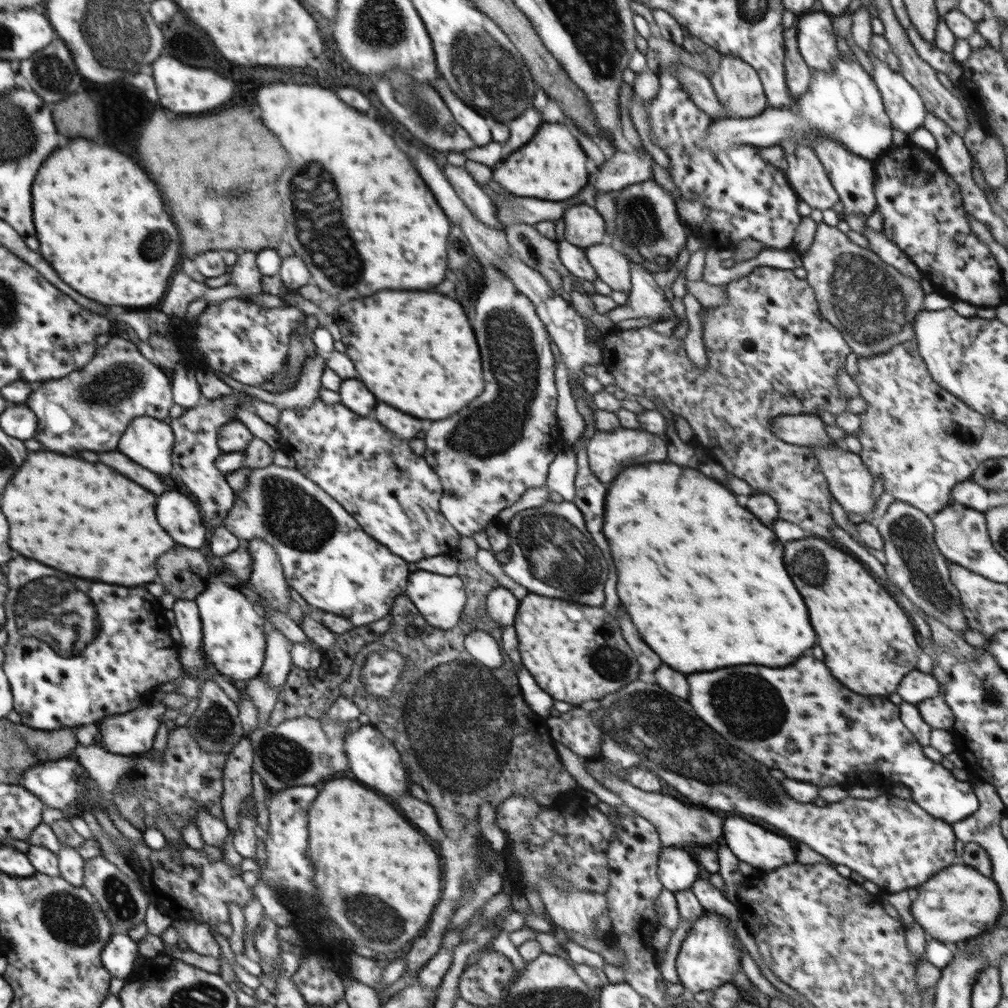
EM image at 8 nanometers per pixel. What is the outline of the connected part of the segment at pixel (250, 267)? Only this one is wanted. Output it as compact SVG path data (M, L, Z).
M250 250L238 251L238 261L232 267L232 272L227 284L235 284L245 294L244 299L248 300L246 296L253 296L253 294L263 294L262 288L262 273L256 264L257 253Z

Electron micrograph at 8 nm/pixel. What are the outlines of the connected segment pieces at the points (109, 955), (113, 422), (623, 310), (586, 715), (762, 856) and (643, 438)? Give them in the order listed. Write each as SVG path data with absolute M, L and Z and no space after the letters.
M114 935L102 951L102 964L114 978L128 979L133 972L134 961L142 954L138 944L128 936Z
M112 334L112 339L106 346L97 346L95 356L86 366L72 371L64 378L47 380L36 385L26 406L38 416L36 440L44 444L48 450L60 450L62 454L72 454L82 450L94 450L94 452L116 450L122 432L126 430L132 419L149 416L163 421L164 418L168 418L173 403L170 374L152 364L150 360L146 360L134 343Z
M640 261L631 262L632 288L629 298L620 308L606 313L615 324L629 319L660 319L679 322L684 319L676 316L671 302L664 297L662 287L658 286L654 274L646 270Z
M574 706L560 717L547 719L550 736L561 742L582 759L598 758L603 733L591 718L589 706Z
M725 817L722 824L722 836L722 843L734 853L738 861L745 862L754 869L766 872L797 862L794 842L742 818Z
M616 428L597 433L587 444L588 467L600 482L610 484L626 467L646 465L646 462L664 462L668 458L668 441L665 437L632 428Z

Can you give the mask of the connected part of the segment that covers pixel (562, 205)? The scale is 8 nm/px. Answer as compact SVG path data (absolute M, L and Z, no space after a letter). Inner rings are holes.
M492 195L498 220L503 230L512 223L535 225L543 220L556 221L564 216L565 210L583 202L583 196L573 196L563 201L540 200L532 197L504 197Z

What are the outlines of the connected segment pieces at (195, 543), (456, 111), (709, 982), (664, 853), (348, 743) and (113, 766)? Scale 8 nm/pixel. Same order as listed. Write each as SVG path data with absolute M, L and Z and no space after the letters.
M164 492L156 504L156 516L160 526L178 545L199 550L205 548L209 531L199 506L188 496L178 492Z
M438 69L436 70L435 83L446 107L451 111L450 113L452 113L457 124L460 124L470 135L472 141L478 147L490 143L492 141L490 121L482 114L478 114L474 108L470 108L461 98L457 98Z
M705 911L682 942L675 963L678 982L692 994L715 990L725 982L732 982L732 976L741 969L741 953L736 945L736 930L731 928L729 918L718 912Z
M680 846L662 848L658 860L658 880L663 888L677 893L690 889L698 878L705 876L694 859L690 849Z
M368 724L362 725L358 730L349 730L343 735L343 741L348 755L349 770L354 772L356 780L378 788L378 792L392 796L394 800L398 796L406 796L410 793L408 783L411 779L407 766L403 763L402 754L395 748L389 737L385 737L372 724Z
M77 744L74 751L78 754L79 763L97 782L101 798L112 803L113 792L121 776L133 768L137 755L114 754L96 744L86 747Z

